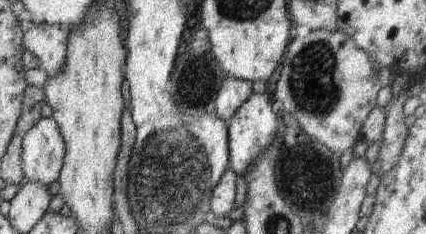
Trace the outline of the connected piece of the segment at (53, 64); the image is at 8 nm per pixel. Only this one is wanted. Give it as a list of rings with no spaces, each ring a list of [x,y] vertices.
[[[33,24],[26,33],[23,33],[23,47],[33,53],[47,76],[58,73],[67,50],[66,27],[50,24]]]

